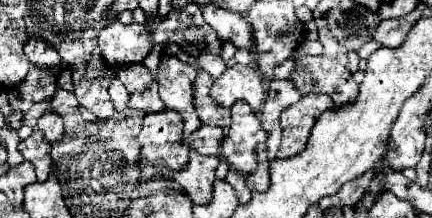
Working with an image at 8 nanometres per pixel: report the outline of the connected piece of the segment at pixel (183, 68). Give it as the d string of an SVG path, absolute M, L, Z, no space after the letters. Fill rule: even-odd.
M161 57L157 69L159 97L165 109L173 109L183 117L183 137L191 135L201 127L201 121L193 107L193 81L197 71L197 67L187 65L177 57Z

